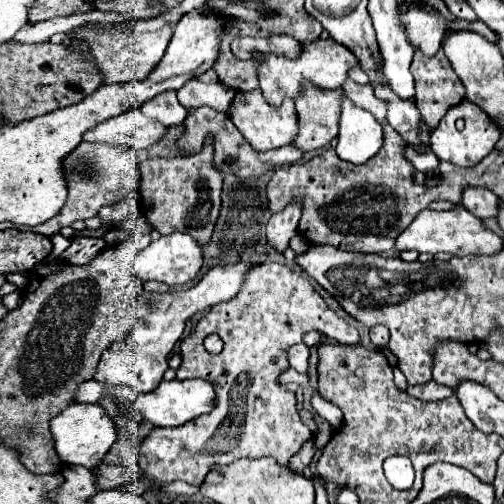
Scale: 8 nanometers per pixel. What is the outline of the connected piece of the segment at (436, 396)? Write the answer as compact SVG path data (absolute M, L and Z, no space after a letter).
M430 380L426 384L420 384L420 386L408 386L406 392L412 394L414 398L420 398L420 400L444 400L452 394L452 390L448 386L442 386L434 380Z

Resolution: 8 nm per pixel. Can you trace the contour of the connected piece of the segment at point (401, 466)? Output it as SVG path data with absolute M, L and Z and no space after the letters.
M390 456L384 460L384 474L392 486L398 486L400 490L406 490L412 486L414 468L408 458L404 456Z

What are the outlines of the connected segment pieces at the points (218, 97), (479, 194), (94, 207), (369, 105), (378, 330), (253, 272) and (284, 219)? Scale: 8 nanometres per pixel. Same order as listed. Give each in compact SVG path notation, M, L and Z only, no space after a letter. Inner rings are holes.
M188 80L178 90L178 100L186 108L198 108L198 106L210 106L218 112L226 112L228 104L236 92L226 88L224 84L204 84L200 80Z
M466 188L460 204L478 218L494 218L498 214L498 196L486 192L486 188Z
M82 142L74 152L70 152L64 160L64 172L68 180L68 202L64 204L62 212L54 216L54 220L48 220L42 226L36 226L34 232L42 236L52 236L64 226L72 226L76 220L86 220L98 214L102 206L114 204L122 200L128 192L138 188L140 180L140 168L136 162L136 156L130 148L116 148L116 146L104 146L104 144L86 144Z
M346 80L346 84L342 84L342 92L354 102L358 104L360 108L366 108L370 110L380 122L386 120L386 102L382 104L382 100L378 100L372 92L372 86L366 84L366 86L360 86L352 80Z
M376 326L376 328L372 328L370 340L372 340L378 348L386 346L386 344L388 344L388 328L386 328L386 326Z
M264 262L254 268L250 268L244 276L244 284L228 302L220 302L214 308L208 310L208 314L202 316L196 330L182 340L182 364L176 370L178 380L186 378L202 378L208 380L214 386L216 400L214 410L206 416L198 416L182 426L176 428L154 428L142 442L138 442L138 466L140 472L146 474L150 482L150 490L160 490L166 482L172 480L184 480L192 486L200 486L206 478L206 472L214 464L232 464L240 458L262 458L262 456L274 456L278 464L288 464L290 458L304 446L304 442L312 440L312 432L308 426L300 420L296 410L296 398L290 392L280 390L278 386L278 374L288 368L286 360L286 348L292 344L302 342L302 336L310 330L324 332L330 340L342 342L342 344L358 344L360 336L354 326L338 318L322 300L322 296L314 290L314 286L290 270L286 264L278 262ZM208 334L218 334L224 342L224 348L220 354L210 354L204 348L204 338Z
M296 202L286 206L282 212L274 214L266 224L266 242L276 252L284 252L290 244L290 238L298 234L298 220L300 220L300 208Z

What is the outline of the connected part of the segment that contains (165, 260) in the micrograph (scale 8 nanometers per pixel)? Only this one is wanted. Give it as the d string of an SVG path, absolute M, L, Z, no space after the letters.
M174 232L170 236L162 236L160 240L150 242L150 246L138 254L132 272L142 282L154 280L154 282L164 282L168 286L182 286L198 274L200 266L202 266L202 248L194 244L194 238L190 238L188 234Z

